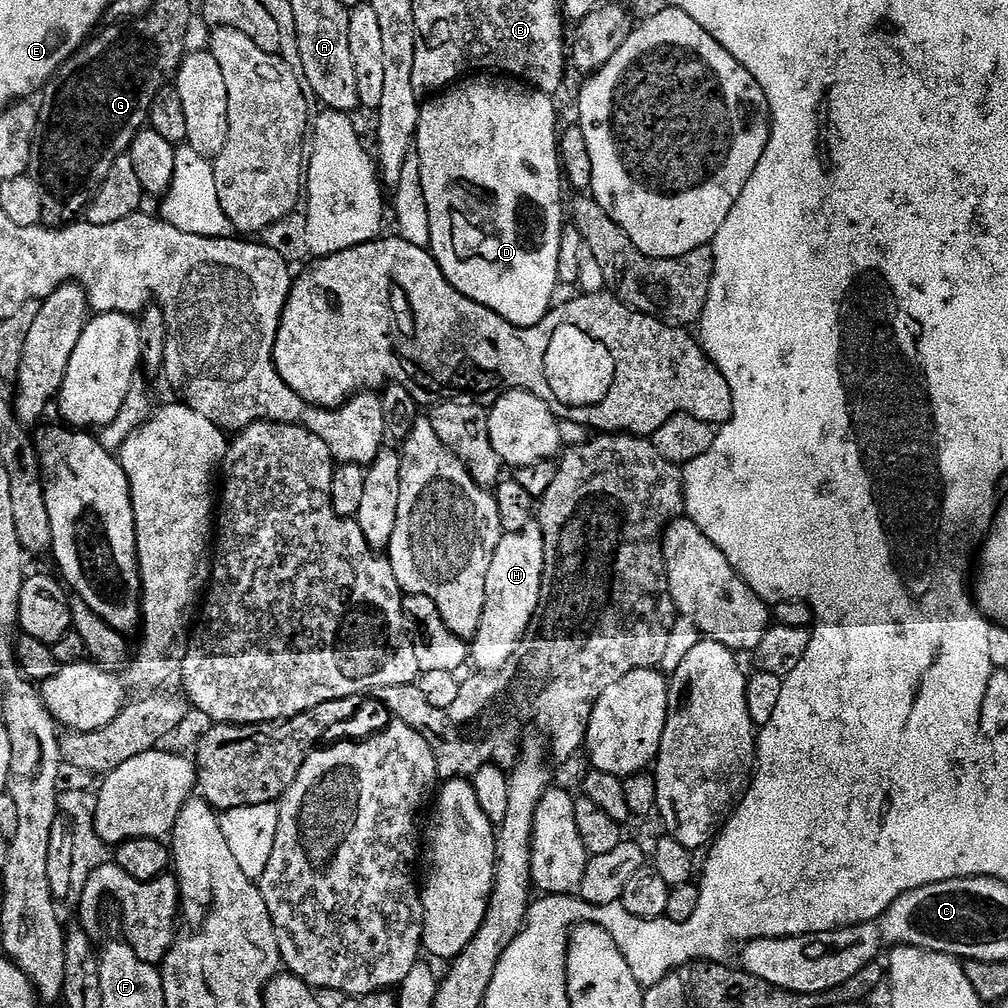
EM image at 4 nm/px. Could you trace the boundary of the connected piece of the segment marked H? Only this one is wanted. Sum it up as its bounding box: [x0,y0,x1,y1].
[470,522,544,672]

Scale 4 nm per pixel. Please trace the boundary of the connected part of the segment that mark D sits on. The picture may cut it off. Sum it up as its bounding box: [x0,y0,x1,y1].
[415,74,566,328]

